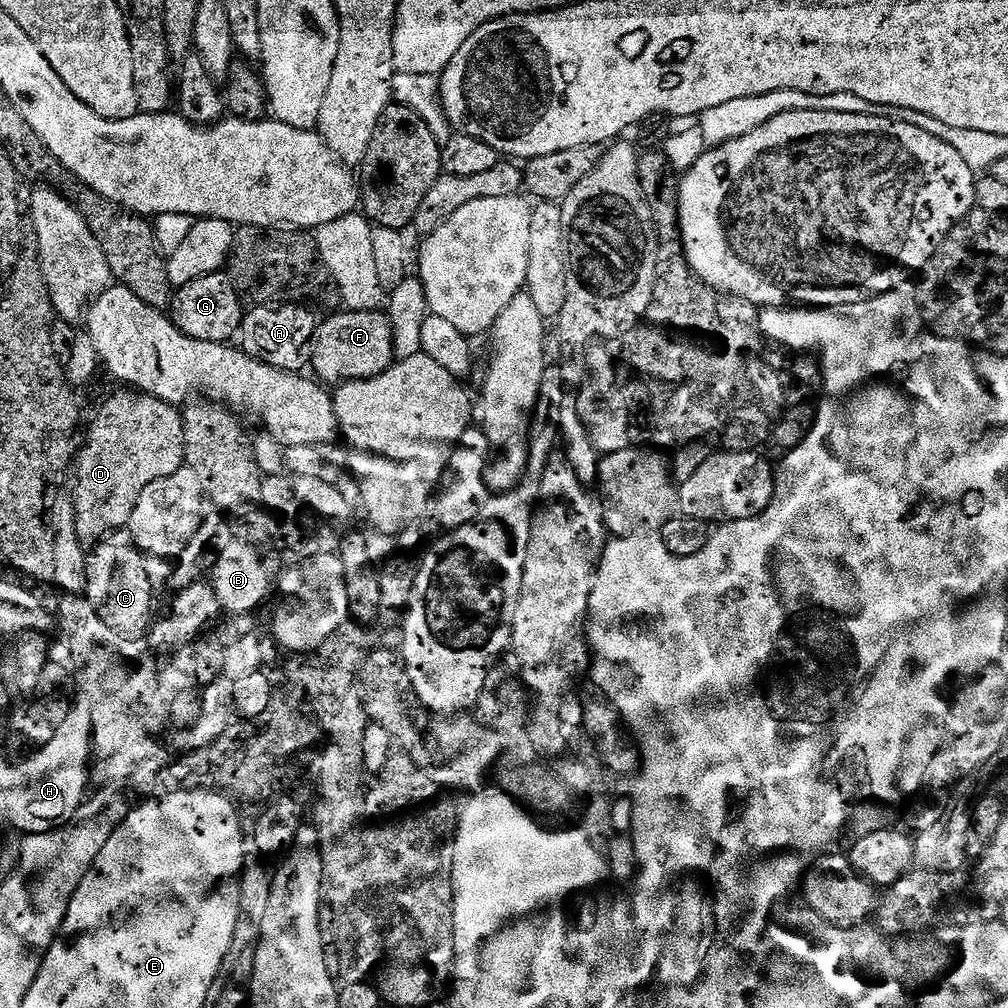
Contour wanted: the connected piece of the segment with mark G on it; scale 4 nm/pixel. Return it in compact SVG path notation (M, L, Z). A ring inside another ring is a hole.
M219 270L195 278L194 281L175 289L170 305L170 319L178 331L190 338L202 342L228 344L231 336L235 337L239 333L245 311L245 305L232 284L229 273Z

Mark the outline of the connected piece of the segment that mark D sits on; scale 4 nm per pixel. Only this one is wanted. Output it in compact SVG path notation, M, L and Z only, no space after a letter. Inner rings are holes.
M120 390L116 392L96 412L92 425L88 428L88 437L79 449L74 460L74 476L76 485L70 489L74 514L77 522L77 537L85 546L95 546L105 536L127 529L132 522L134 506L138 506L138 498L150 482L158 482L158 478L170 478L178 469L185 467L184 451L184 418L181 409L175 404L167 404L145 392Z

